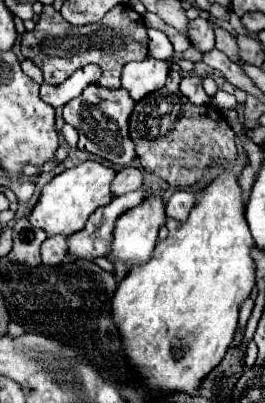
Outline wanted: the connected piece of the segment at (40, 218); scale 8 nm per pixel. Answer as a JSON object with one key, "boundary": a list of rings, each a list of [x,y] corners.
{"boundary":[[[83,161],[77,167],[65,169],[63,173],[55,175],[51,183],[47,183],[43,187],[43,193],[37,201],[37,205],[31,211],[31,225],[43,229],[49,237],[51,235],[73,235],[79,229],[85,227],[89,215],[97,209],[103,207],[107,203],[111,203],[113,199],[113,191],[111,191],[111,181],[115,177],[115,169],[105,167],[97,161]]]}

